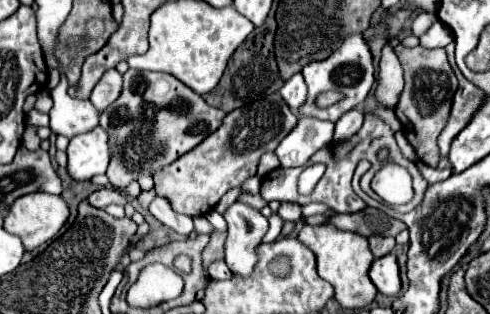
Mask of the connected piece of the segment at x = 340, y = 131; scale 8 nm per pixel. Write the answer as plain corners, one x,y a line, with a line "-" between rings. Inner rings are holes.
351,109
347,113
343,113
343,117
335,123
335,133
333,133
333,143
341,143
341,141
347,141
351,139
359,127
363,125
363,119
365,119
365,113
361,109

